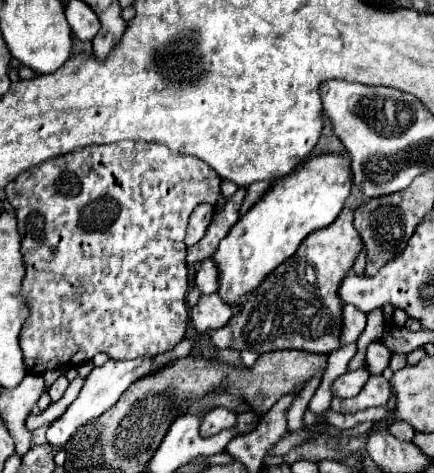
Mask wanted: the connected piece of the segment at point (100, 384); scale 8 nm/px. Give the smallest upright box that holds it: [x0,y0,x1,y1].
[47,358,155,446]

